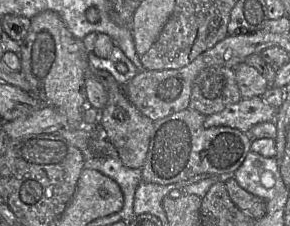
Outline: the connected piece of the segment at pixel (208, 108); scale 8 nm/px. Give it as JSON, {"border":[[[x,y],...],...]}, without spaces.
{"border":[[[208,67],[202,70],[193,82],[189,109],[209,116],[241,99],[235,69]]]}

